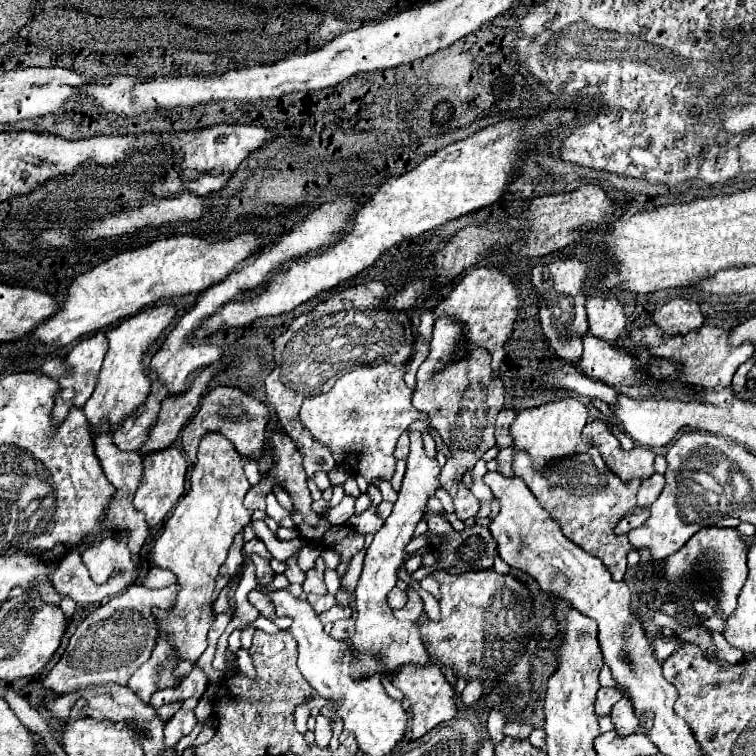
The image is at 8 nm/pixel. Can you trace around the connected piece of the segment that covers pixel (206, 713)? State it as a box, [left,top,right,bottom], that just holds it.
[194,698,213,722]

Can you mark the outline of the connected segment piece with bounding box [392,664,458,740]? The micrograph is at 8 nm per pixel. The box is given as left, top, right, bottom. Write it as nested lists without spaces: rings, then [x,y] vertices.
[[[404,666],[392,680],[392,684],[396,688],[402,690],[404,698],[410,700],[412,704],[412,738],[420,740],[426,732],[430,732],[432,728],[436,728],[438,724],[452,720],[456,716],[456,704],[454,704],[454,688],[452,684],[444,678],[444,674],[434,666]]]

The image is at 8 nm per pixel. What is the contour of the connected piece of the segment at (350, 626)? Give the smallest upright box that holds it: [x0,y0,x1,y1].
[330,618,354,640]

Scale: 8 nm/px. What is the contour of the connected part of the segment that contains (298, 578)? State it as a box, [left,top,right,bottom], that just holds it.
[284,554,305,584]

